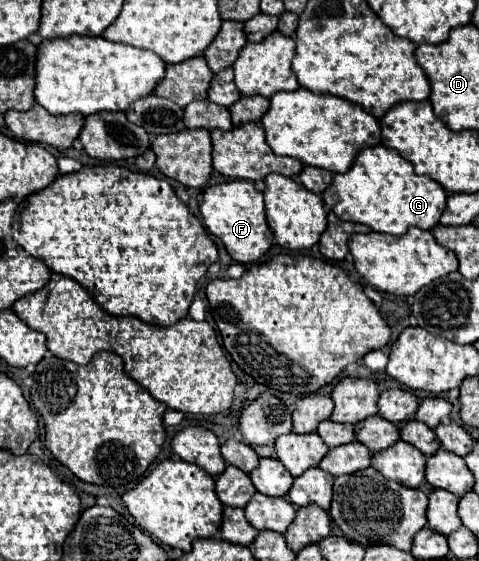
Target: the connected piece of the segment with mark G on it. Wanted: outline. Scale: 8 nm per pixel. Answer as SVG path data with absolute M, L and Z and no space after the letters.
M383 145L361 149L351 169L333 177L325 195L331 193L339 195L339 201L331 203L331 209L339 219L363 223L377 233L389 235L403 235L409 227L435 227L447 201L447 193L437 181L417 175L409 161Z

